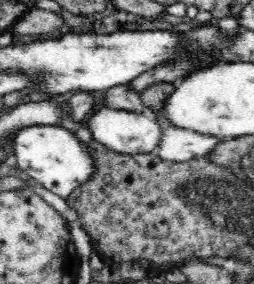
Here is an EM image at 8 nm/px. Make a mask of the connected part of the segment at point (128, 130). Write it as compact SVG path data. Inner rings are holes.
M97 106L84 122L91 138L117 154L151 153L161 140L161 127L148 112L129 112Z

